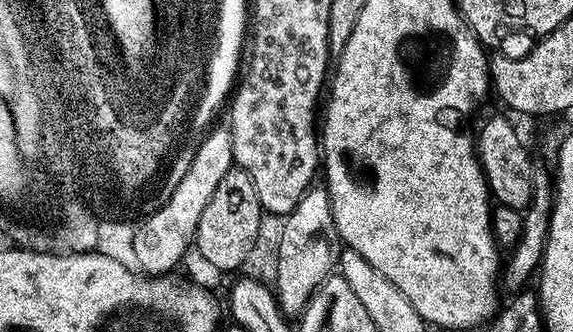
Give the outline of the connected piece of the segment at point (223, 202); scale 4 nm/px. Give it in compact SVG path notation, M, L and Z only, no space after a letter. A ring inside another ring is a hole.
M233 167L217 183L217 191L209 198L209 204L201 214L201 223L197 223L194 248L215 269L235 269L247 261L247 256L255 249L259 241L259 228L263 225L265 211L253 191L253 179L245 171Z

